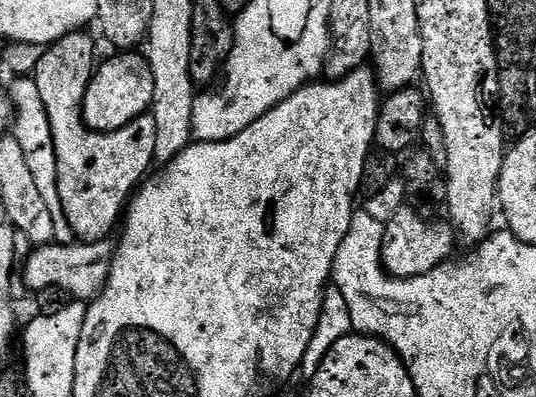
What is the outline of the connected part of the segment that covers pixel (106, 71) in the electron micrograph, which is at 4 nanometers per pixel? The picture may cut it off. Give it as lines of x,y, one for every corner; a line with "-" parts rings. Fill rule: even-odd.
118,50
113,54
95,70
82,93
82,118
91,132
120,130
137,116
147,115
154,106
156,78
152,78
150,61
138,50

